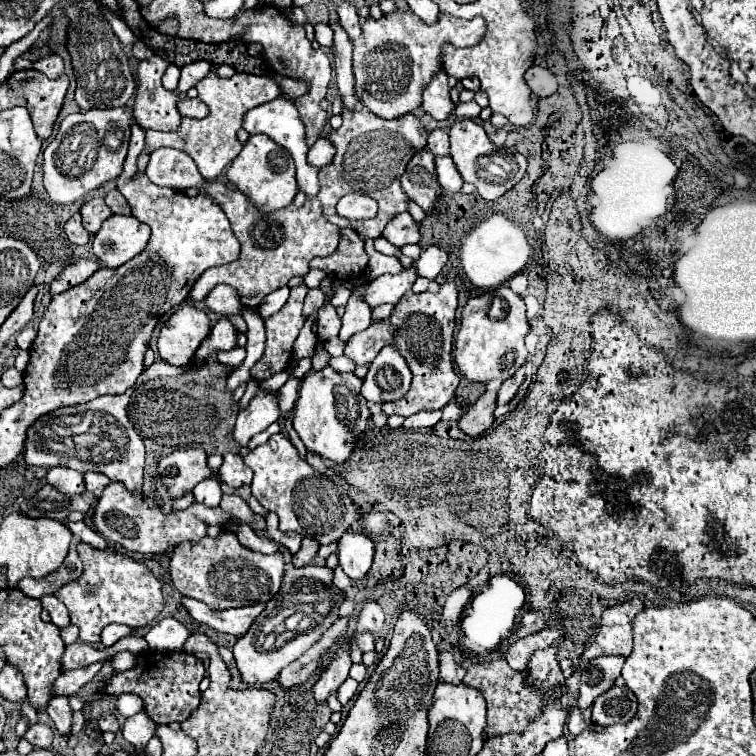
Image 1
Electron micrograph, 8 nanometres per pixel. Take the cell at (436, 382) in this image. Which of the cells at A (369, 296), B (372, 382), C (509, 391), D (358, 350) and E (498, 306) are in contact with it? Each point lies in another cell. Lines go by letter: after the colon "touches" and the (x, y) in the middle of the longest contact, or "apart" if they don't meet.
A: touches (402, 296)
B: touches (409, 370)
C: apart
D: touches (394, 332)
E: touches (455, 366)

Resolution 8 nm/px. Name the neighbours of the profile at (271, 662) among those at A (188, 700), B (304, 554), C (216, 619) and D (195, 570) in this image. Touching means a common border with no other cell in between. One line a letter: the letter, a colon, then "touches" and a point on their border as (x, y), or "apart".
A: apart
B: touches (300, 566)
C: touches (253, 621)
D: touches (279, 587)

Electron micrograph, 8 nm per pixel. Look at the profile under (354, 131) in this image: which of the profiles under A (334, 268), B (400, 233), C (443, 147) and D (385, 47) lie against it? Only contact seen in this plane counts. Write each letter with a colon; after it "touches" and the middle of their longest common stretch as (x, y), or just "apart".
A: touches (354, 229)
B: touches (391, 220)
C: touches (426, 139)
D: touches (380, 116)

